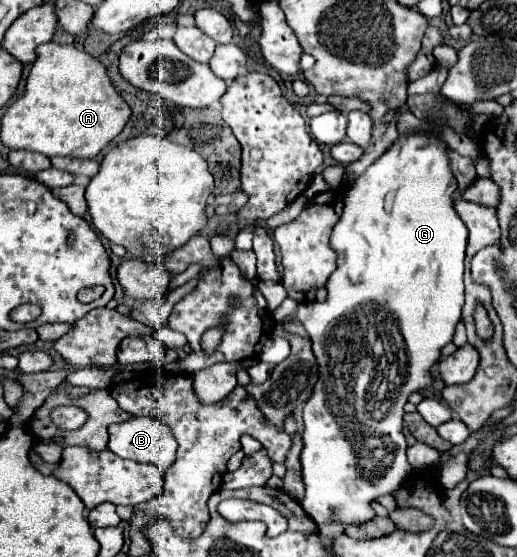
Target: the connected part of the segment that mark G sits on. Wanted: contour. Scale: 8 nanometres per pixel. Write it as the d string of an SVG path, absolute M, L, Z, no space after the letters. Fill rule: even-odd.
M432 121L430 131L410 131L410 133L400 135L392 143L390 149L386 149L360 177L356 177L354 185L346 191L344 213L332 231L330 243L338 253L338 269L330 275L330 279L326 283L328 299L324 303L318 303L318 301L316 303L300 303L298 311L294 315L306 327L308 337L312 339L312 349L314 349L314 355L318 359L318 371L320 371L314 393L312 393L310 401L306 401L306 405L304 405L304 433L302 433L304 447L302 447L302 455L300 455L302 479L304 479L304 487L306 487L306 493L304 493L304 499L300 501L300 505L314 523L346 523L346 525L368 523L376 517L372 505L380 497L398 491L402 485L406 485L410 481L412 467L406 459L408 445L406 445L406 439L402 433L404 403L406 403L410 393L422 391L424 387L428 387L432 383L432 367L440 359L440 349L452 341L454 329L460 321L460 313L462 313L462 305L464 305L462 275L464 275L464 251L466 251L468 229L462 223L462 219L458 217L458 213L454 211L452 195L454 195L458 183L456 183L456 177L450 169L448 145L440 139L438 131L440 131L440 125L436 121ZM348 335L354 343L362 343L362 345L348 345ZM380 335L384 335L384 345L372 345L376 341L376 337L380 337Z

